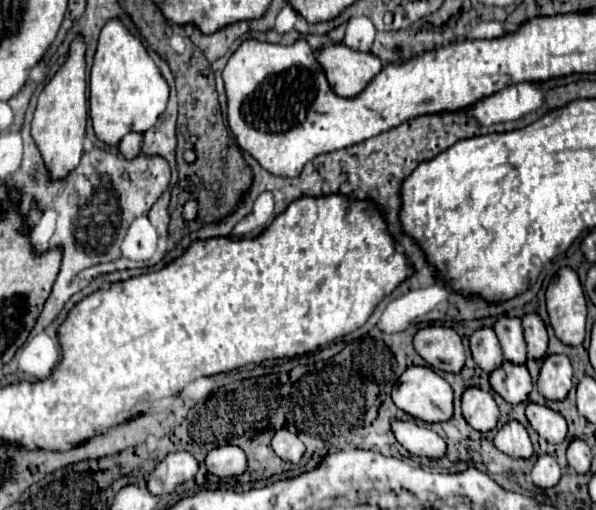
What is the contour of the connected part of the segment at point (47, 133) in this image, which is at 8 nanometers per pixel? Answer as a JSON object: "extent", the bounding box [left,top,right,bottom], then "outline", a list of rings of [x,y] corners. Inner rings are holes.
{"extent":[31,38,87,182],"outline":[[[77,38],[69,50],[67,62],[57,70],[57,74],[47,82],[43,92],[37,98],[37,110],[31,124],[31,136],[41,152],[43,164],[49,172],[51,182],[63,180],[69,172],[79,166],[83,154],[85,140],[85,122],[87,122],[87,106],[85,106],[85,42]]]}

